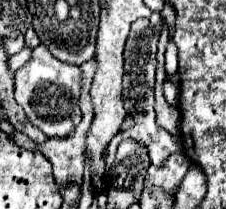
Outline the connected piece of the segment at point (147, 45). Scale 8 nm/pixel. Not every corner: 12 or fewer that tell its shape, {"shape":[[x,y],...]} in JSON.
{"shape":[[141,18],[125,44],[123,106],[133,126],[105,152],[105,176],[121,140],[147,148],[153,166],[181,150],[155,122],[159,32]]}

